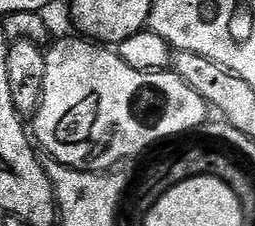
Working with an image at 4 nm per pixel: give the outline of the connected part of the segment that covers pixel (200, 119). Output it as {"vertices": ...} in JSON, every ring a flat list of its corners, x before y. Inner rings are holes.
{"vertices":[[80,36,73,37,64,38,61,42,53,41,44,55,46,68,42,100,31,119,30,130,39,149,47,157,72,170,108,172,119,167,116,166,119,162,136,158,143,150,167,138,176,138,191,130,199,131,209,121,210,108,202,96,198,96,198,92,194,92,194,88,190,88,190,84,174,72,138,72,130,68,130,64,126,64,115,49,105,48]]}

